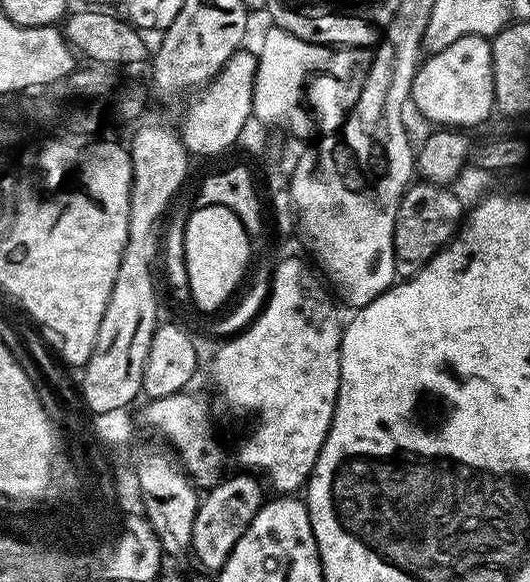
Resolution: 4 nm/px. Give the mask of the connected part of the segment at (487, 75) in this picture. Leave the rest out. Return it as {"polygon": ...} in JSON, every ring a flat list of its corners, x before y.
{"polygon":[[472,33,463,39,455,39,451,47,426,56,422,60,413,80,412,108,417,108,437,127,465,127,461,125,481,125,495,113,495,86,493,84,493,47,490,38,478,37]]}

